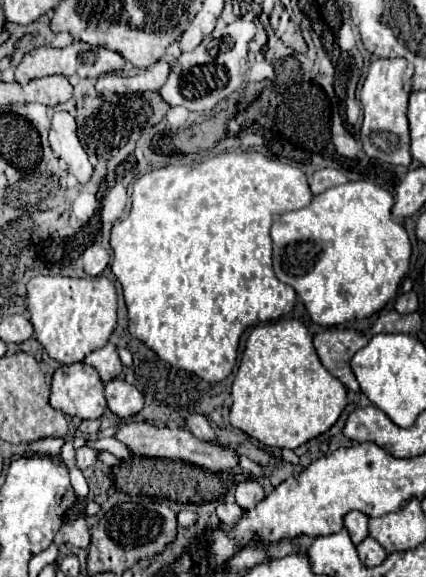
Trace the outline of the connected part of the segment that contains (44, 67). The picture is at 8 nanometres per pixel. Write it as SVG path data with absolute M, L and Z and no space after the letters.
M74 41L70 47L64 47L64 49L38 47L38 49L26 53L24 59L20 61L20 65L16 67L16 81L26 85L28 81L38 79L38 77L46 77L46 75L70 77L74 73L84 75L84 77L98 77L98 75L104 75L104 73L110 73L110 71L120 71L124 65L126 65L126 59L120 53L116 53L116 51L110 51L106 47L96 49L96 47L88 45L88 43Z

